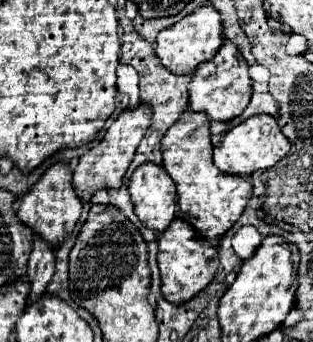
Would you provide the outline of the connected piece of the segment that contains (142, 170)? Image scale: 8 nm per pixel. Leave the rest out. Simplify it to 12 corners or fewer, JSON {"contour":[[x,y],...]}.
{"contour":[[163,165],[131,175],[139,221],[163,233],[175,219],[175,185]]}

